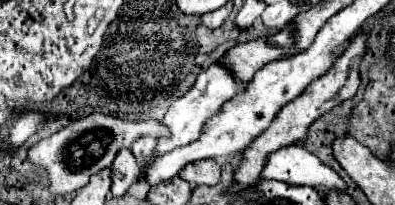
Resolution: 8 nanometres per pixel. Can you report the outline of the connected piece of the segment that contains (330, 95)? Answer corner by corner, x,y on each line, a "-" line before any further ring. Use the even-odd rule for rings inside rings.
358,35
358,39
350,41
350,47
346,49
346,53
342,53
342,57
338,57
338,61
334,61
334,69
330,69
330,73
326,73
326,77
318,77
318,81
312,81
304,93
300,93
296,97
296,101
290,101
286,103
280,111
278,111
278,117
274,117
274,121
270,123
270,127
266,131
262,131
252,143
248,149
244,149
242,153
242,161
240,165
234,169
234,183
242,185
242,187
250,187
254,185
258,179
260,179
260,173
262,173
262,167
266,165
270,153
274,153
276,149
282,149
286,145
292,145
296,143
298,139
302,139
310,127
310,123
314,119
318,119
322,113
330,111
332,107
336,107
338,103
350,99
356,89
358,89
358,83
360,83
360,77
358,77
358,65
362,61
362,55
366,51
366,35

